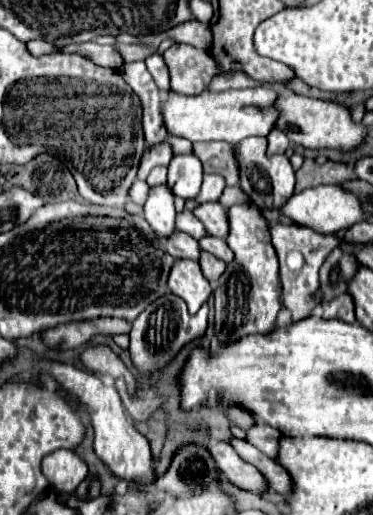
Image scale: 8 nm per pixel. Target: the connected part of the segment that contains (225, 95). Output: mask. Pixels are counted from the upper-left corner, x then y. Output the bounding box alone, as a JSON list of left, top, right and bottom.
[162,86,278,144]

